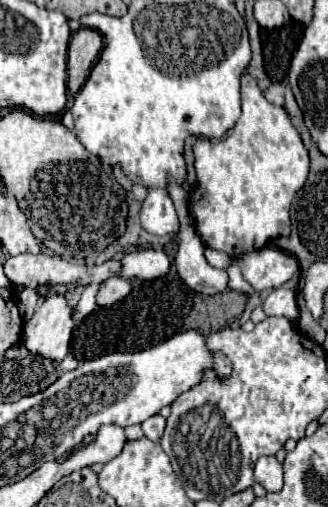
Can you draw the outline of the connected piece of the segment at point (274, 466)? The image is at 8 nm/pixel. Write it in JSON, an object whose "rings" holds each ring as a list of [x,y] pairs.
{"rings":[[[259,457],[255,465],[255,481],[263,485],[265,491],[281,491],[283,487],[283,467],[275,457]]]}

